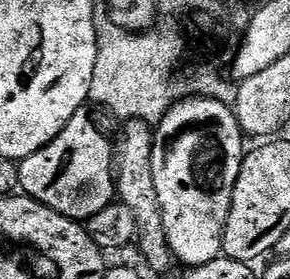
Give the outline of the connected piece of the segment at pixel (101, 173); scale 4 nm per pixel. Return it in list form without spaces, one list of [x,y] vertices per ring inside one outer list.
[[[86,107],[79,108],[53,142],[18,161],[19,188],[26,195],[49,206],[57,214],[80,222],[88,221],[116,199],[113,144],[103,137],[102,130],[87,111]]]

